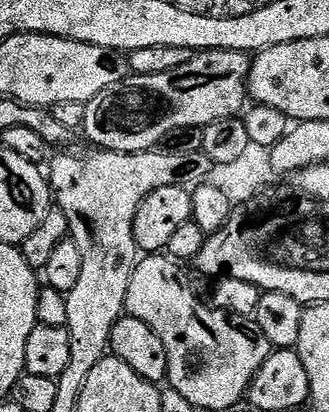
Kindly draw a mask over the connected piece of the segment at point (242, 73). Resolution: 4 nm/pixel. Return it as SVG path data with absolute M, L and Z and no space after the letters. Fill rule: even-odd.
M210 49L197 52L190 63L174 67L174 71L162 71L162 75L129 75L122 83L106 87L106 91L87 101L82 133L93 141L91 144L95 148L107 149L110 153L147 153L149 149L167 142L180 129L203 129L218 119L230 119L243 114L246 109L244 100L247 102L250 97L248 72L251 66L247 52L238 49Z

